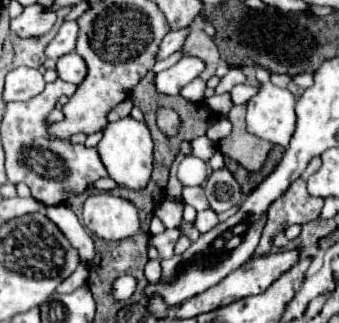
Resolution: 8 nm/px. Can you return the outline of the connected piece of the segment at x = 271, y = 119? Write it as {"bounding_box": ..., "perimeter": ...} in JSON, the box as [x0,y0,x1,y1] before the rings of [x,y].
{"bounding_box":[246,66,296,146],"perimeter":[[[260,66],[256,67],[256,80],[258,80],[258,94],[252,96],[246,102],[246,124],[248,124],[248,132],[270,140],[272,144],[280,144],[280,146],[288,146],[292,134],[294,134],[294,126],[296,126],[296,114],[294,114],[294,106],[296,106],[296,98],[288,88],[278,88],[270,82],[270,74]]]}

